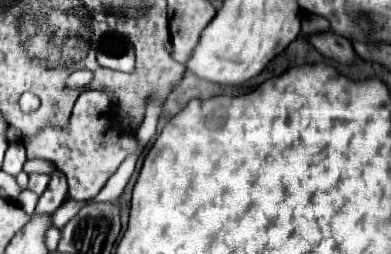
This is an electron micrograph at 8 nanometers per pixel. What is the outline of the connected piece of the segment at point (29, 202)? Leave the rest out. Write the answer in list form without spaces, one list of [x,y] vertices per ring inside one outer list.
[[[21,191],[21,195],[17,197],[17,203],[21,205],[21,209],[27,213],[27,215],[33,215],[33,211],[35,211],[35,205],[37,205],[37,195],[35,193],[31,193],[31,191]]]

